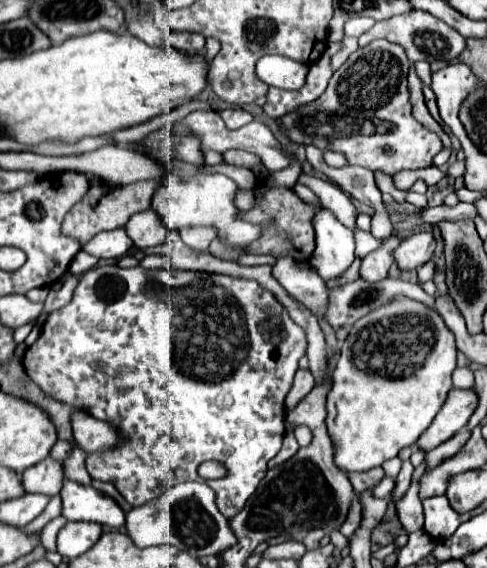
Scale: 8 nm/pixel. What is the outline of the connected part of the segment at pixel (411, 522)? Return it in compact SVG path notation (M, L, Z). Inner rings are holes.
M424 460L415 468L407 494L395 505L398 520L408 533L422 529L424 524L422 501L418 496L418 479L424 474L425 469Z

